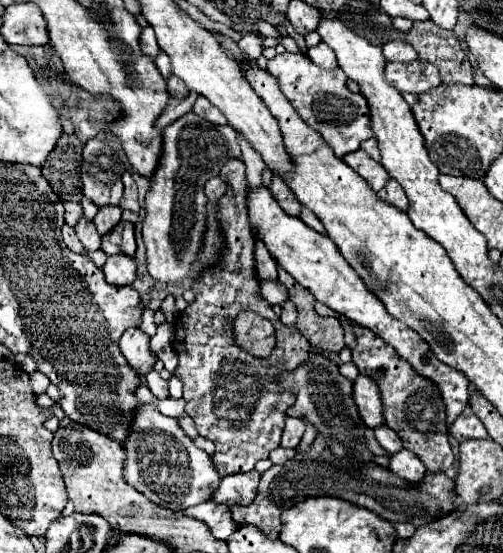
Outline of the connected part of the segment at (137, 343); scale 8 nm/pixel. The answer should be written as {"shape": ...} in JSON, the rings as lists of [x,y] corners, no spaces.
{"shape":[[[129,328],[125,330],[125,334],[119,340],[119,348],[125,356],[125,360],[129,362],[129,366],[139,374],[145,376],[153,370],[157,358],[151,352],[149,346],[149,336],[143,334],[139,328]]]}

